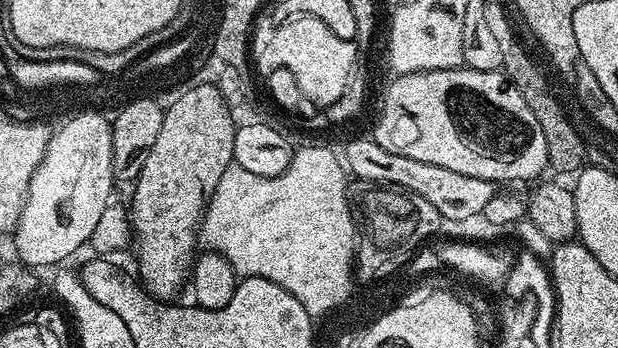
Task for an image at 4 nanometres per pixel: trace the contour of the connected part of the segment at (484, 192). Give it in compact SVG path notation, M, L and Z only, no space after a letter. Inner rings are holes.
M374 137L349 140L341 155L346 170L352 176L355 174L356 180L381 183L385 187L400 187L412 191L417 197L425 197L425 201L437 209L443 221L452 219L455 223L463 223L474 215L482 216L490 199L497 195L496 184L490 179L465 177L465 173L453 173L453 169L441 169L441 165L429 165L429 161L417 161L414 157L401 157L401 153L389 153L389 149L381 149L381 145L377 145Z

